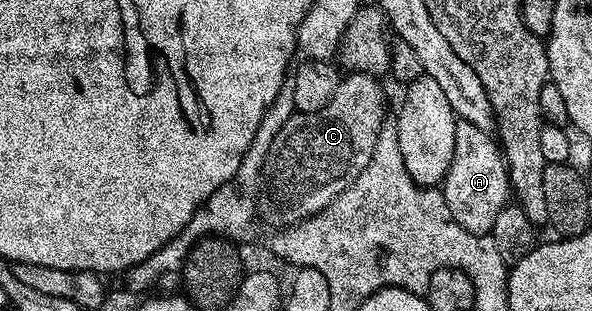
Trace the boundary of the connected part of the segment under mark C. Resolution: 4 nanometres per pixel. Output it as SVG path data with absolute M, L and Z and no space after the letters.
M350 72L341 81L341 85L337 87L337 93L331 98L331 102L327 106L323 106L323 110L318 112L297 112L289 117L289 120L279 130L279 134L275 134L275 138L269 142L269 153L265 159L263 169L263 177L265 176L265 208L278 220L278 225L288 226L297 224L301 220L305 220L308 216L319 214L319 210L323 210L332 202L339 194L343 194L343 190L347 190L347 186L351 186L351 182L355 182L355 178L359 178L359 174L367 166L367 162L371 162L373 151L377 145L377 136L381 133L381 128L387 122L385 116L385 92L381 89L382 81L375 76L368 76L362 72Z

